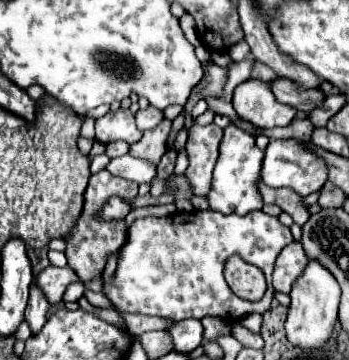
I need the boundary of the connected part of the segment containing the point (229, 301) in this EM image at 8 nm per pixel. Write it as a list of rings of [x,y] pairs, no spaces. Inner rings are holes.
[[[214,211],[174,213],[168,217],[142,217],[128,229],[128,239],[118,255],[118,269],[112,285],[104,285],[106,297],[118,311],[158,315],[174,321],[202,317],[232,317],[240,319],[250,313],[270,309],[274,287],[272,269],[278,251],[292,241],[288,227],[280,225],[278,217],[262,211],[250,215],[222,215]],[[232,255],[240,255],[246,263],[260,267],[266,275],[268,289],[262,301],[244,301],[236,297],[224,281],[224,265]]]

